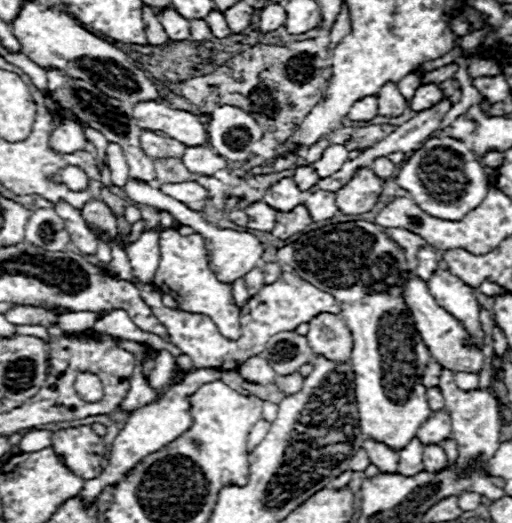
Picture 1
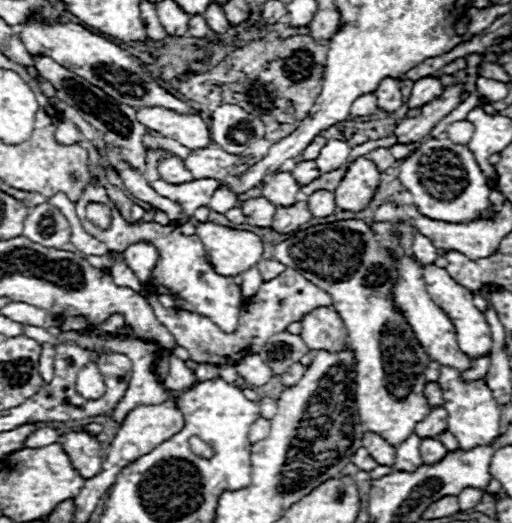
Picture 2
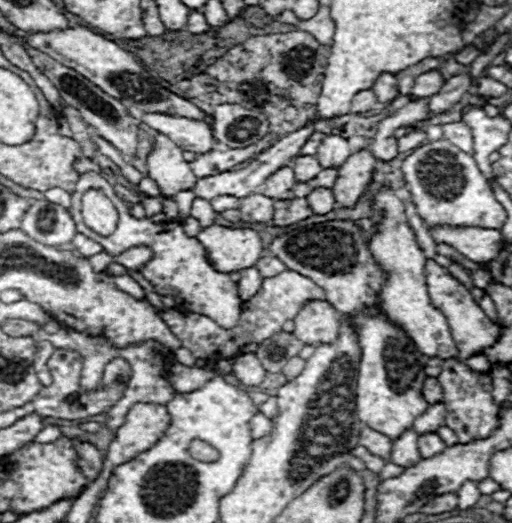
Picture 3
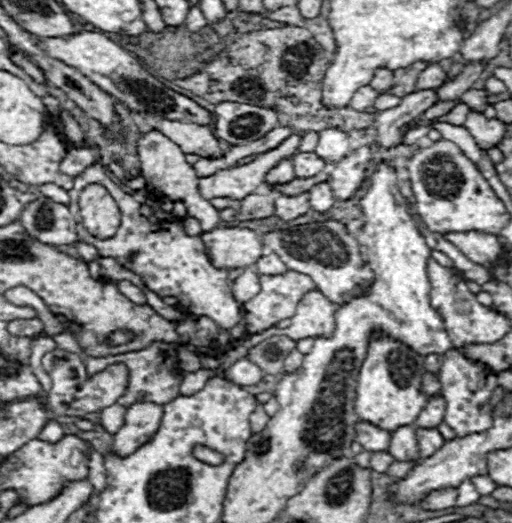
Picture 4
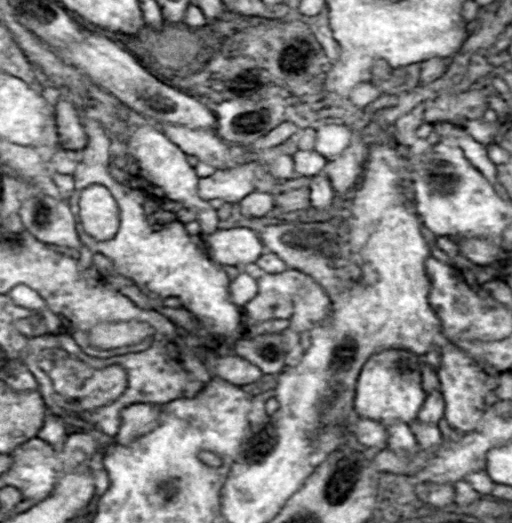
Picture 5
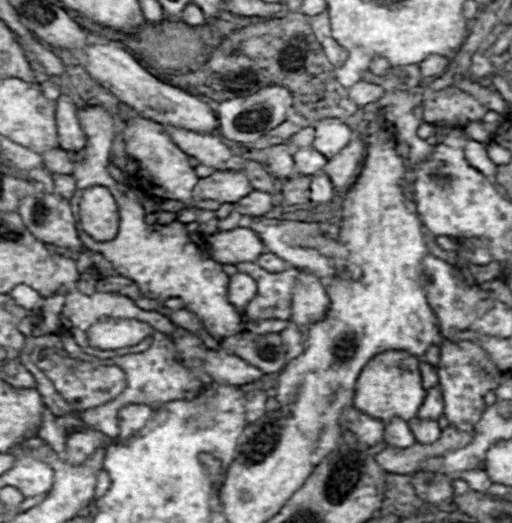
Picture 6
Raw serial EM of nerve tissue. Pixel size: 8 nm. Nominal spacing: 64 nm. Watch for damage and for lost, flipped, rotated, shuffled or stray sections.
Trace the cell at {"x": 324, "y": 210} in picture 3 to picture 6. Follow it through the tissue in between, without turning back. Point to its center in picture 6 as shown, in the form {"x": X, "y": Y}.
{"x": 323, "y": 190}

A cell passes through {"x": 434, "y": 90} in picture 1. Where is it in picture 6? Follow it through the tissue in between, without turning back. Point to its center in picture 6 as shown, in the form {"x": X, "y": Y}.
{"x": 435, "y": 64}

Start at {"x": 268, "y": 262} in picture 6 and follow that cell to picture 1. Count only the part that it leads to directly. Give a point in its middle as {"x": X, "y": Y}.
{"x": 272, "y": 272}

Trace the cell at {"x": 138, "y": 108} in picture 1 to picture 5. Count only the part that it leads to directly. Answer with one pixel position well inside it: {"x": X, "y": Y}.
{"x": 205, "y": 145}

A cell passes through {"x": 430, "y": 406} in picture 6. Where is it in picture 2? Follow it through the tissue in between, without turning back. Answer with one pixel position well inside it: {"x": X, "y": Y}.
{"x": 434, "y": 425}

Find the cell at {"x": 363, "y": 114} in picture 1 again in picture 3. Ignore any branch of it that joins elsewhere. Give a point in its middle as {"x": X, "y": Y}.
{"x": 364, "y": 102}

